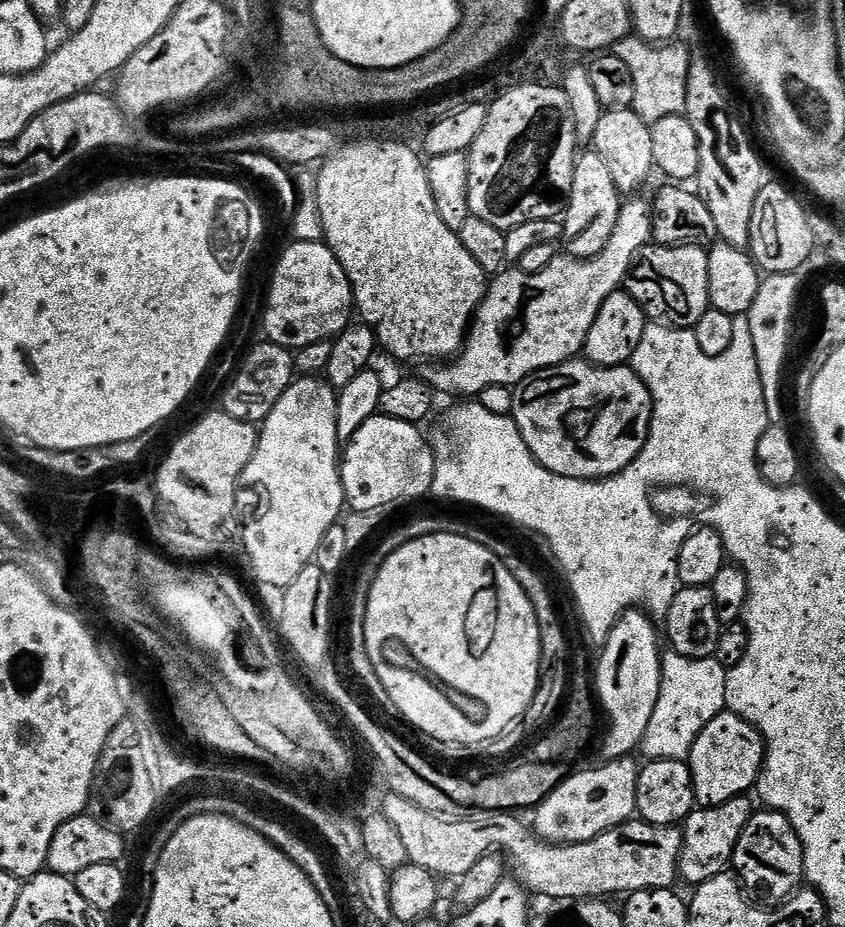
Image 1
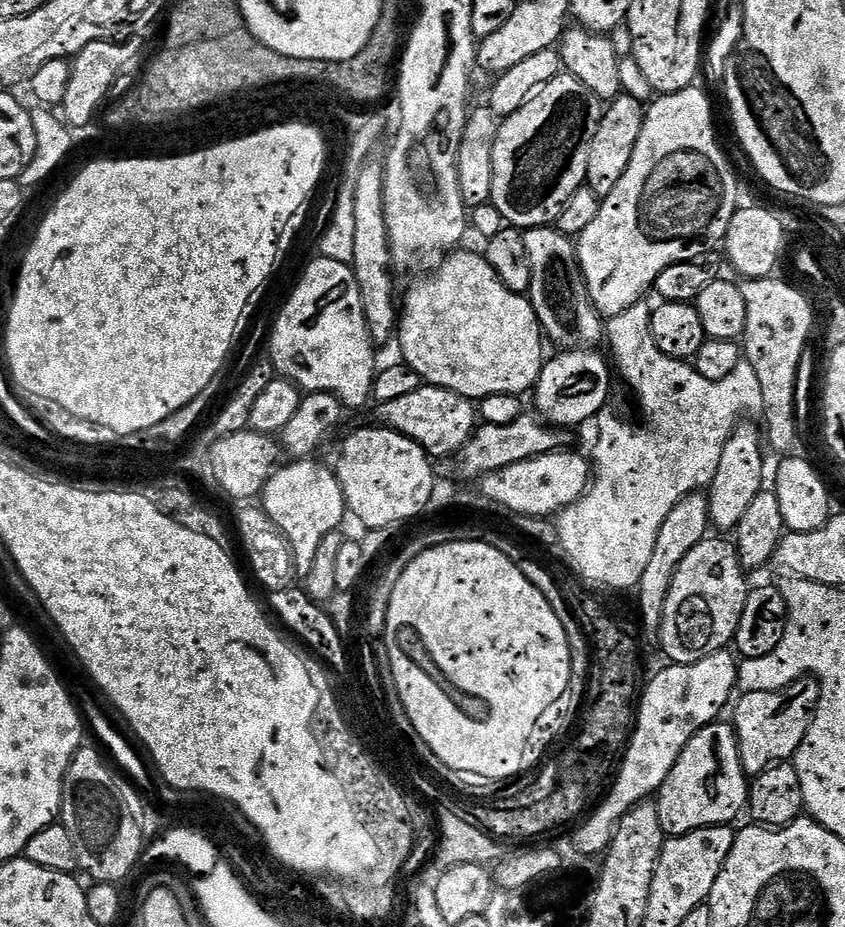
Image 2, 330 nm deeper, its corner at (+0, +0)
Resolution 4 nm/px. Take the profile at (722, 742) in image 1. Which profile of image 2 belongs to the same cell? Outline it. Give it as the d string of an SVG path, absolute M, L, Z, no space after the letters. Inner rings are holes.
M815 678L794 680L783 692L746 692L735 701L734 727L740 743L740 757L745 772L755 778L772 764L795 757L802 738L812 725L812 714L820 701L820 682Z

